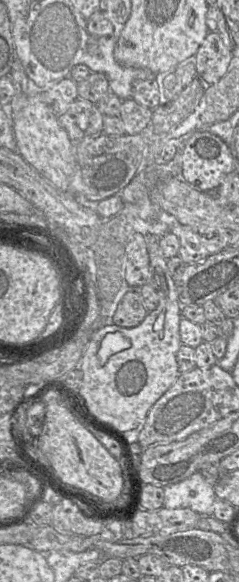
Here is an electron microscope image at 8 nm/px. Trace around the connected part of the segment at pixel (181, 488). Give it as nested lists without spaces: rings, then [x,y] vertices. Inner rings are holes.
[[[197,472],[178,483],[163,487],[164,508],[189,508],[202,516],[213,515],[215,483],[219,476]]]

